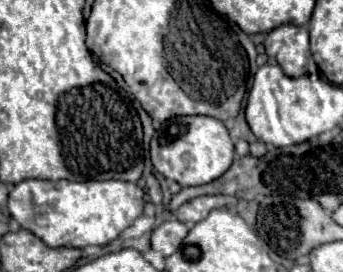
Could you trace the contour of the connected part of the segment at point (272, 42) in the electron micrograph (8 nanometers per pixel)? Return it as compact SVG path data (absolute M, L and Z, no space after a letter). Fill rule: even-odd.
M284 24L268 32L264 40L266 54L270 62L276 62L282 66L286 76L302 76L304 66L308 62L310 50L308 50L308 28L306 26L294 26Z

